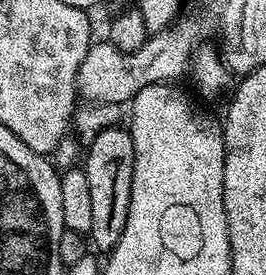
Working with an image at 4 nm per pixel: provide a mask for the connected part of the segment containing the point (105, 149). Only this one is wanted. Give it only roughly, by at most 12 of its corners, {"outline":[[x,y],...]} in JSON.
{"outline":[[123,125],[86,148],[90,242],[110,253],[131,200],[133,137]]}

